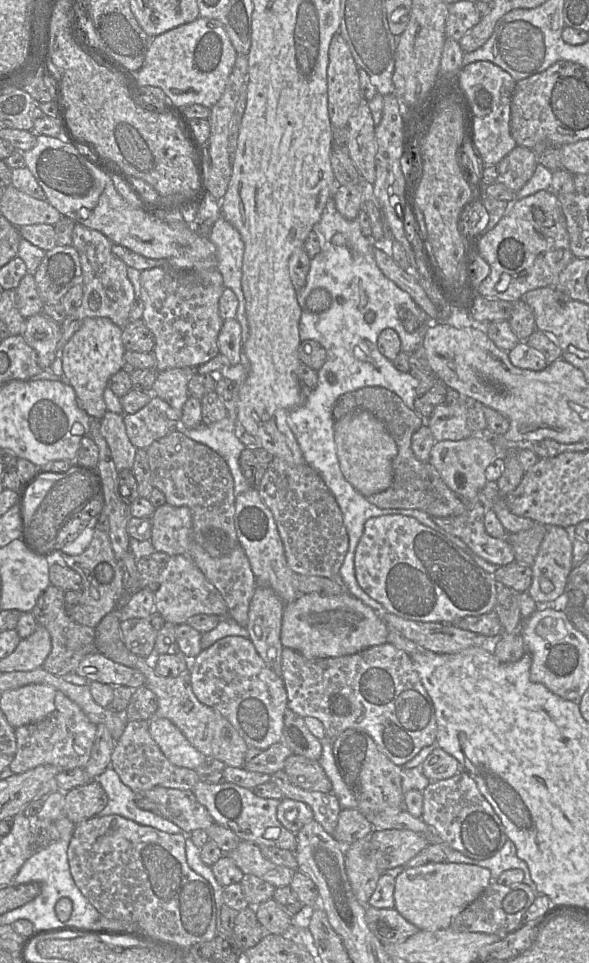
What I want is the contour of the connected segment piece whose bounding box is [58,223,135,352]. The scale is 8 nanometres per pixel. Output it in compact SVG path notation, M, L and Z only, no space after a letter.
M75 223L72 245L77 250L82 269L83 297L80 306L66 315L61 324L58 351L61 352L86 318L108 318L123 328L130 320L131 306L135 300L134 288L127 276L128 266L112 252L113 242L102 233Z

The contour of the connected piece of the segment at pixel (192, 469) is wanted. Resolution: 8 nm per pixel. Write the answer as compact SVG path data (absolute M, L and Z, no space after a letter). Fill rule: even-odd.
M176 429L147 449L152 485L165 495L166 503L186 506L192 514L192 538L211 557L228 555L238 544L234 524L234 481L226 461L214 450Z

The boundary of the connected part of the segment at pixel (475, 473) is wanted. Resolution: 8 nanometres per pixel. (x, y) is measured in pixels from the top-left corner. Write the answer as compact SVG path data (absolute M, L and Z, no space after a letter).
M472 435L459 441L437 441L430 454L430 463L436 468L445 484L466 500L478 500L478 494L486 485L486 468L499 456L495 446L480 435Z

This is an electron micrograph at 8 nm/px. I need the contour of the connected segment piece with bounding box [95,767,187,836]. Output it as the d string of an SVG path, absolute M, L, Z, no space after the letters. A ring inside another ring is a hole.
M112 767L96 779L105 790L108 802L98 816L119 815L143 826L150 826L169 834L187 834L173 822L136 805L136 793L124 785Z

